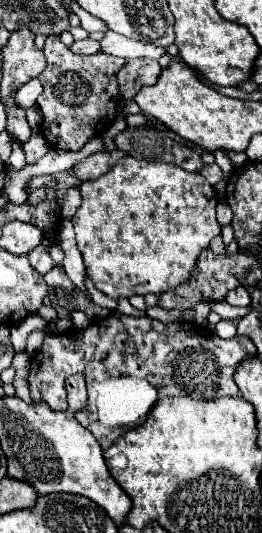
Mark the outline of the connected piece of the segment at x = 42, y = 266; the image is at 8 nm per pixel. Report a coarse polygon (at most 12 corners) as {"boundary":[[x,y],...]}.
{"boundary":[[43,238],[43,242],[27,254],[39,274],[55,266],[47,246],[55,244]]}

